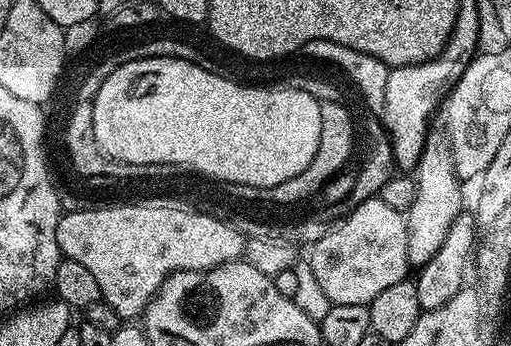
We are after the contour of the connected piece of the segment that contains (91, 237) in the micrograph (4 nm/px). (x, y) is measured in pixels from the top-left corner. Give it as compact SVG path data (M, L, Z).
M134 203L121 205L101 205L98 209L88 207L83 210L62 212L57 220L57 242L65 257L83 263L91 275L99 282L101 300L115 311L119 319L140 318L153 301L153 296L161 290L161 285L172 273L179 271L203 271L214 269L228 261L236 261L244 254L246 234L241 234L233 225L228 225L220 216L212 212L201 212L192 207L178 207L173 203L161 206L137 206Z

